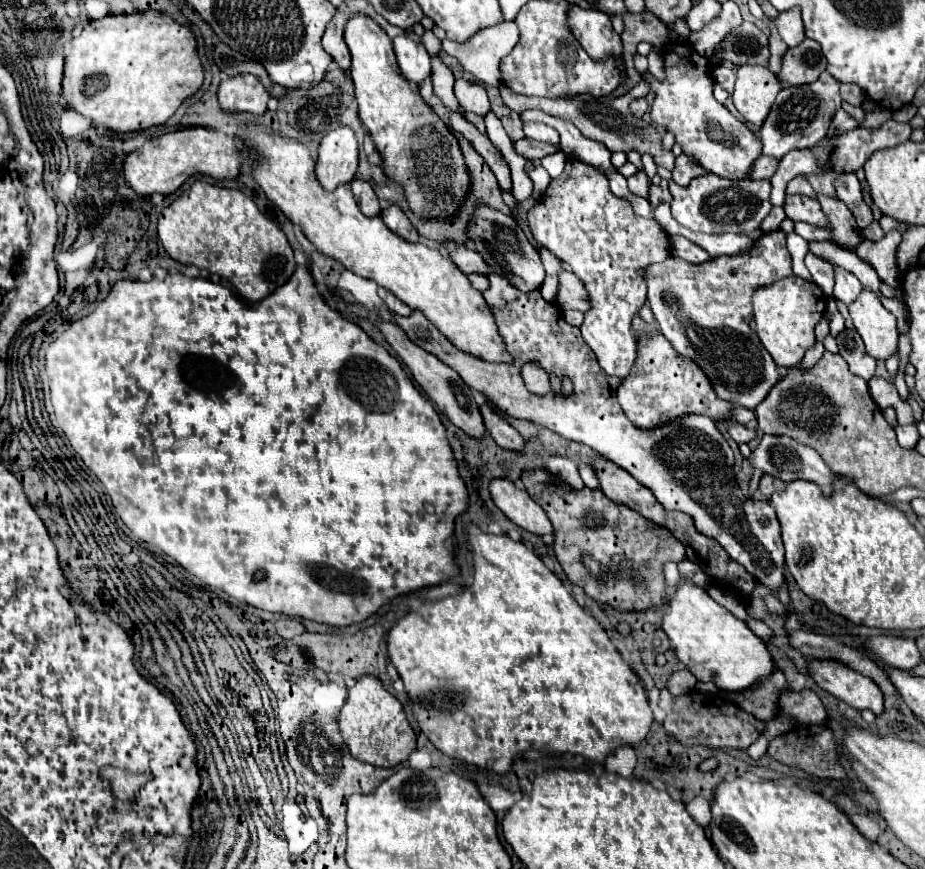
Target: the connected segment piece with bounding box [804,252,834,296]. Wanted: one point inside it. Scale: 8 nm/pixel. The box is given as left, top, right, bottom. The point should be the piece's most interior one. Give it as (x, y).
(821, 271)

